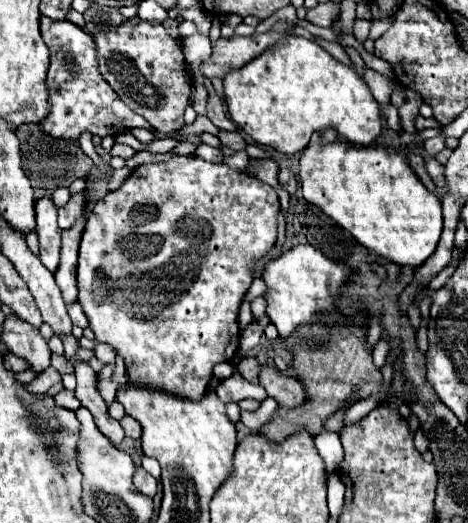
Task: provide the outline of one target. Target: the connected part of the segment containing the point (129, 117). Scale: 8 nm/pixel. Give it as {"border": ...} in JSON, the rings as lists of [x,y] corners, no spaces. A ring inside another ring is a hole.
{"border":[[[43,16],[41,36],[51,50],[51,66],[47,72],[51,112],[39,124],[43,132],[69,140],[77,140],[83,130],[89,130],[97,136],[117,136],[131,128],[147,128],[153,132],[153,126],[143,116],[127,108],[125,102],[115,94],[115,90],[111,90],[111,86],[103,82],[103,76],[95,66],[97,54],[93,38],[85,30],[67,20],[55,22]]]}

